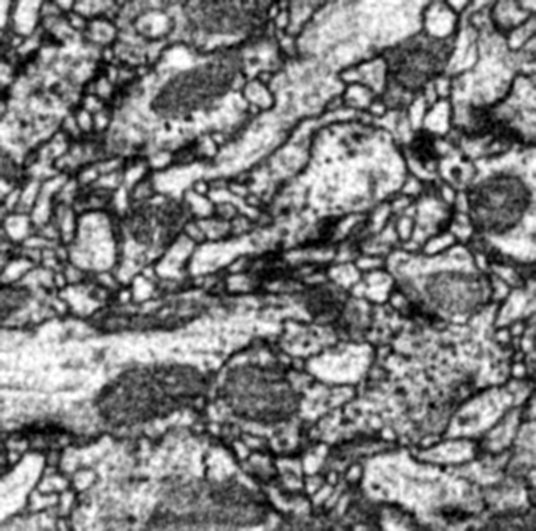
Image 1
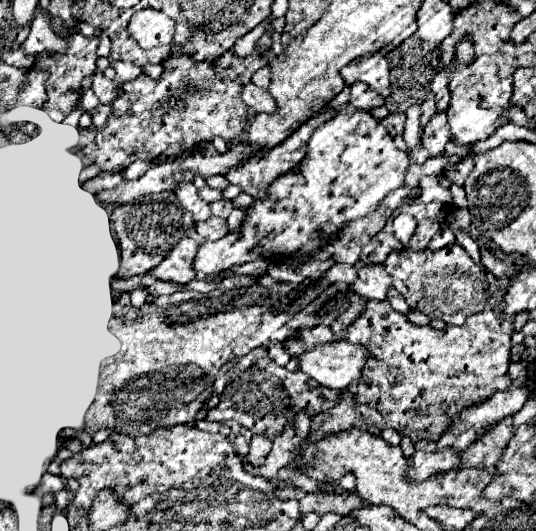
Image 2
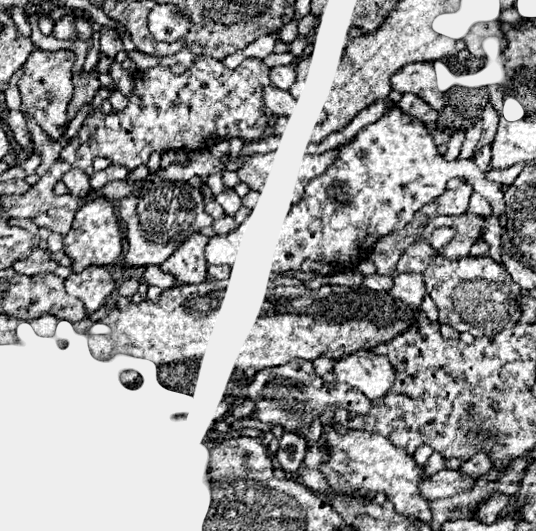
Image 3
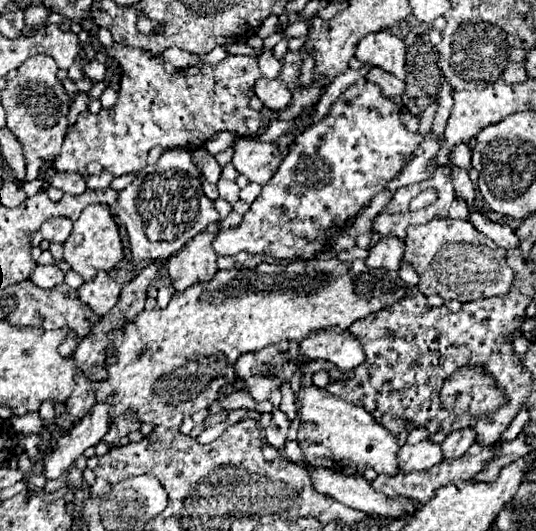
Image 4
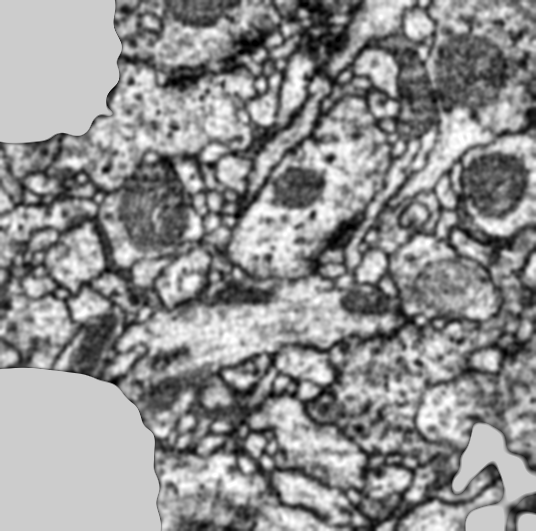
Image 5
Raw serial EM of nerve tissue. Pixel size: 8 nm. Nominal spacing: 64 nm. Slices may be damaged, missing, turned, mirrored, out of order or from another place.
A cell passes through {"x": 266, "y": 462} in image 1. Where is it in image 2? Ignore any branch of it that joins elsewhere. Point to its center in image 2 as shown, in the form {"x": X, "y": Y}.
{"x": 260, "y": 447}

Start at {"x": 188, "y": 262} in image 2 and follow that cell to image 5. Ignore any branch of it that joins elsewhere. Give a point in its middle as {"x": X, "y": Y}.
{"x": 185, "y": 279}

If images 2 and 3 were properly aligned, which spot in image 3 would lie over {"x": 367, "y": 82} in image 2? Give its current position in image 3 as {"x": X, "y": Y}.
{"x": 416, "y": 93}

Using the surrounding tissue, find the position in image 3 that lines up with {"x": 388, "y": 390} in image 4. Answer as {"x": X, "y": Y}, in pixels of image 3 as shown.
{"x": 403, "y": 420}

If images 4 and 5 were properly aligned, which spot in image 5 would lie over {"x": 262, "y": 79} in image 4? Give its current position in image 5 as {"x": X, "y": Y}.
{"x": 253, "y": 93}

